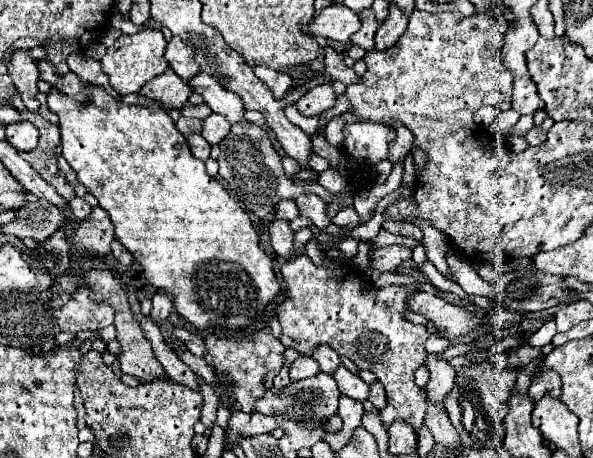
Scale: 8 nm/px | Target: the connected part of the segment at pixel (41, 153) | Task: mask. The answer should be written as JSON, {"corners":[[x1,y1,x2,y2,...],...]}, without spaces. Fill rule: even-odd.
{"corners":[[38,120,34,122,40,130,40,140,38,146,29,152,18,151,18,154,50,184,54,186,54,190,58,194,62,194,64,200,72,200,74,188,64,180,64,176,60,174,58,166,56,166,56,158,58,158,58,150,60,150,60,132,58,126,46,122,46,120]]}

